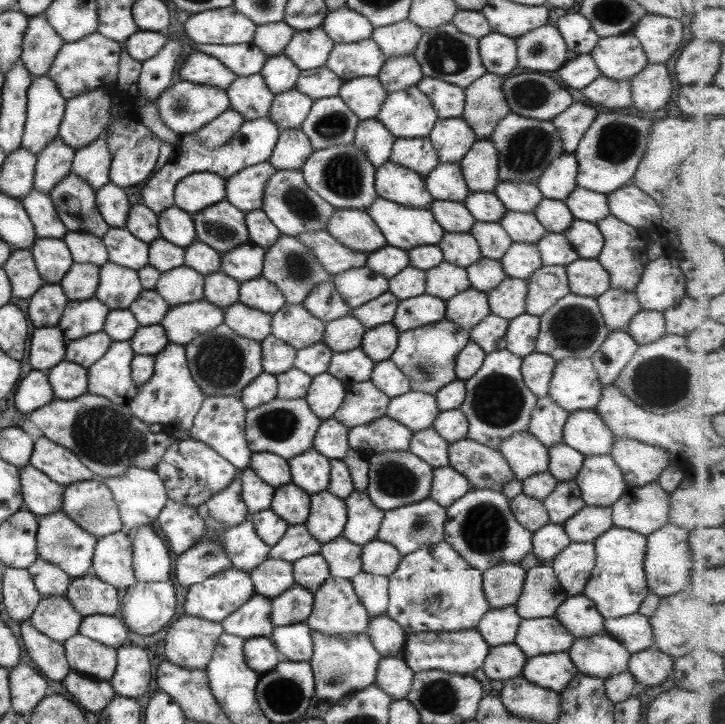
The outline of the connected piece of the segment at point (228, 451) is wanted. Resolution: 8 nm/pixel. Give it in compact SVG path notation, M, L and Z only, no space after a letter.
M208 396L204 397L199 410L192 420L189 430L190 439L201 442L221 456L236 470L242 472L249 467L251 450L245 441L245 407L238 396Z

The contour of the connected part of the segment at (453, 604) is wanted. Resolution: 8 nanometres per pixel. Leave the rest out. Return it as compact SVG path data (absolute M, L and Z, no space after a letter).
M441 540L421 545L403 555L398 568L388 580L386 615L394 620L405 634L415 632L453 632L475 629L490 608L482 591L482 573L471 569L454 550Z

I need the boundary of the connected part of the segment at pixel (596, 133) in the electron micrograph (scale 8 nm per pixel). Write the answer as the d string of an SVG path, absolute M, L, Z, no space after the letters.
M597 112L572 152L577 161L576 186L606 195L629 184L639 160L643 158L649 128L651 122L645 118L615 112Z

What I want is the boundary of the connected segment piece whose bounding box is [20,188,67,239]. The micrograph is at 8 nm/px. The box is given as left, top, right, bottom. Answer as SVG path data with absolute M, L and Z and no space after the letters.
M31 189L21 197L21 204L33 226L36 237L62 239L67 232L60 222L52 200L47 193Z

